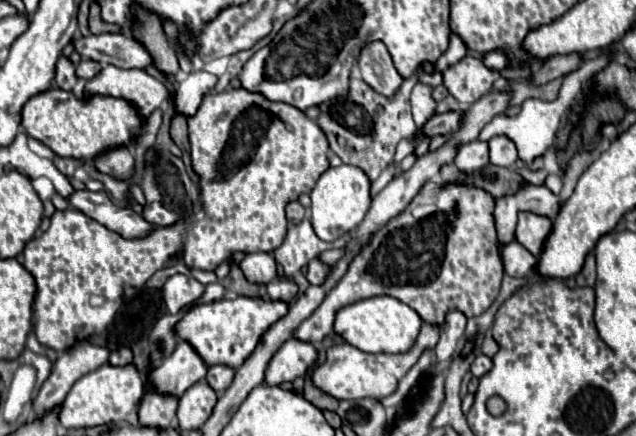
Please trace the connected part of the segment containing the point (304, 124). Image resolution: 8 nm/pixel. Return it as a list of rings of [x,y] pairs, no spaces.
[[[236,88],[236,90],[226,90],[226,92],[220,92],[220,94],[206,94],[206,98],[202,98],[202,106],[196,110],[194,116],[186,118],[188,120],[188,134],[190,134],[190,158],[192,158],[192,170],[196,172],[198,176],[198,188],[200,188],[200,194],[198,194],[198,200],[194,204],[194,208],[202,210],[204,212],[204,218],[202,220],[196,220],[196,218],[180,218],[178,222],[174,222],[174,226],[158,226],[154,228],[150,234],[146,234],[146,238],[122,238],[118,232],[112,232],[108,230],[106,226],[98,224],[96,220],[88,218],[86,214],[82,214],[80,210],[56,210],[50,218],[50,228],[40,236],[40,238],[32,238],[24,250],[26,250],[26,270],[34,276],[34,282],[36,282],[36,294],[34,294],[34,302],[32,302],[32,326],[34,326],[34,332],[38,336],[38,342],[42,346],[50,346],[54,348],[56,352],[64,352],[68,350],[70,346],[76,344],[76,340],[86,340],[88,336],[92,334],[101,334],[106,331],[106,328],[114,322],[114,319],[118,313],[118,308],[122,304],[122,296],[124,296],[124,288],[126,286],[134,286],[134,288],[142,288],[146,284],[146,280],[158,272],[168,258],[176,256],[180,252],[184,264],[188,268],[200,268],[200,270],[216,270],[218,264],[222,264],[224,260],[228,260],[234,252],[244,252],[244,254],[250,254],[250,252],[272,252],[276,250],[282,242],[284,242],[284,236],[286,236],[286,216],[284,216],[284,208],[288,202],[292,200],[298,200],[300,194],[304,192],[310,192],[316,184],[316,180],[320,178],[322,172],[326,172],[330,168],[328,164],[328,142],[326,142],[326,136],[324,132],[318,128],[316,122],[308,120],[300,110],[296,110],[294,106],[288,106],[288,104],[280,104],[280,102],[270,102],[266,100],[264,96],[260,94],[252,94],[252,92],[246,92],[242,88]]]

